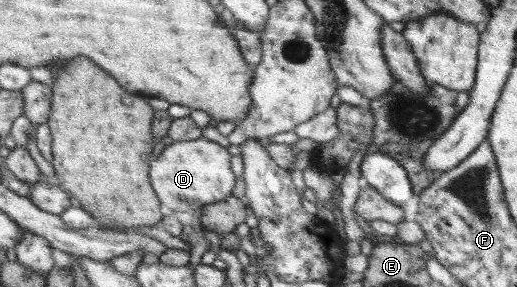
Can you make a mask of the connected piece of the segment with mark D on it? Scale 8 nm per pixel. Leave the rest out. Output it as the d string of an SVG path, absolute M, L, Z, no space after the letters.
M204 136L193 141L175 142L165 147L157 161L151 163L150 182L158 198L162 199L163 205L170 212L202 209L205 203L210 205L222 202L231 196L235 187L231 157L227 148L205 139Z

